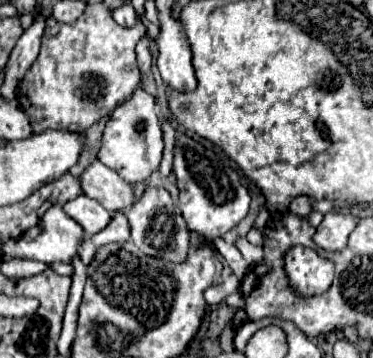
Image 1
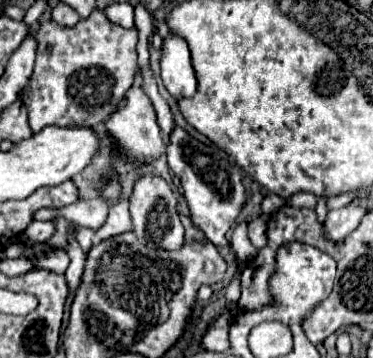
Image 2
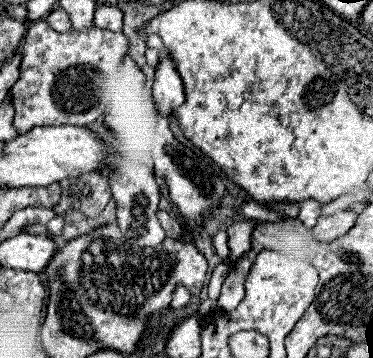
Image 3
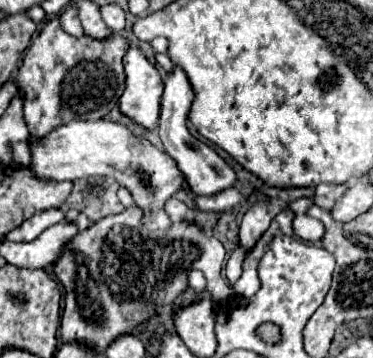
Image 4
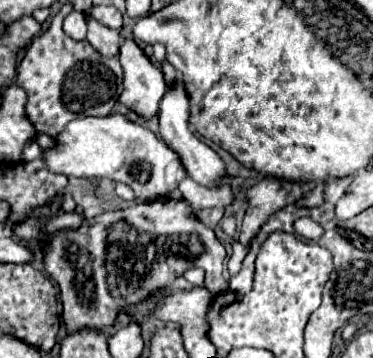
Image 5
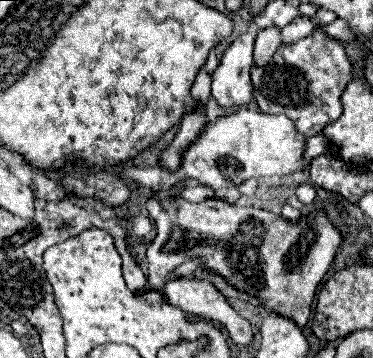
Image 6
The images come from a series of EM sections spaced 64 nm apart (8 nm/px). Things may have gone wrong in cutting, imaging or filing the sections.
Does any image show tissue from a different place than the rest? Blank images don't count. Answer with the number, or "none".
none

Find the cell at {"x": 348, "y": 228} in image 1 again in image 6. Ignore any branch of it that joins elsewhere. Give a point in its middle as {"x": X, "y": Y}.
{"x": 4, "y": 190}

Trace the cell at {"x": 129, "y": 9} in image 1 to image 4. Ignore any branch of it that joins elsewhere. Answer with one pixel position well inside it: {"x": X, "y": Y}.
{"x": 113, "y": 17}

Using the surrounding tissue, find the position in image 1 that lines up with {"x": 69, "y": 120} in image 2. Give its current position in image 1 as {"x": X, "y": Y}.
{"x": 69, "y": 120}

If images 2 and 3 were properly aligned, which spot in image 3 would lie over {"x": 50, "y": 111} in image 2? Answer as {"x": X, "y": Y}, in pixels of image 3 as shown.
{"x": 39, "y": 112}

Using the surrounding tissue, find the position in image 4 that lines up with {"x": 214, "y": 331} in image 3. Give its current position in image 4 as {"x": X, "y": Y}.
{"x": 235, "y": 323}

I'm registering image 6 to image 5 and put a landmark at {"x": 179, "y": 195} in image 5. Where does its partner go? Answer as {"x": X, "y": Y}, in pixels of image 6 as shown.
{"x": 193, "y": 195}

